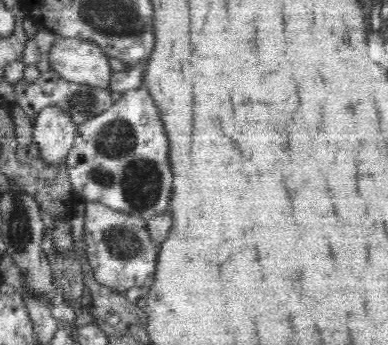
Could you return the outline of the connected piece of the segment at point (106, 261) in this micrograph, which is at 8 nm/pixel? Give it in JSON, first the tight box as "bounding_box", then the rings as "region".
{"bounding_box":[82,201,160,294],"region":[[[84,201],[85,215],[82,240],[96,282],[125,294],[132,286],[150,289],[155,282],[160,244],[152,242],[146,229],[148,220],[135,214],[114,210],[103,202]]]}

